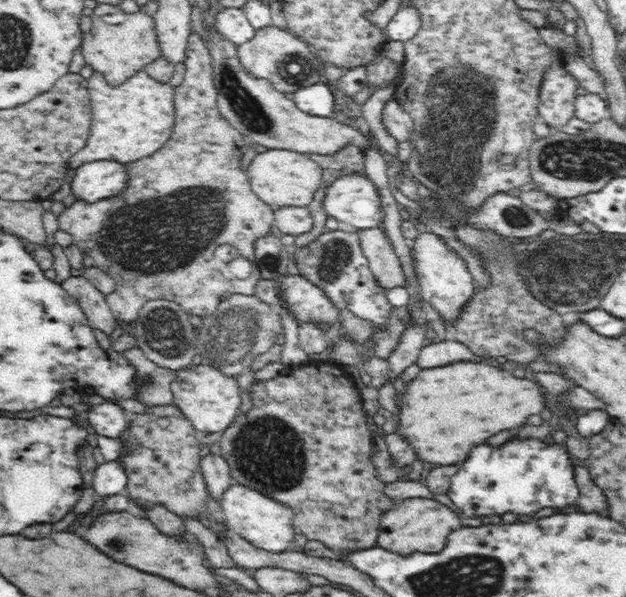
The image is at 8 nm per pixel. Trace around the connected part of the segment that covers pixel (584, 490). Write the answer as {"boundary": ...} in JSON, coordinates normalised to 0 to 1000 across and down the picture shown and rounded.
{"boundary":[[[915,777],[919,807],[925,814],[925,832],[920,839],[927,856],[952,858],[970,856],[970,834],[963,821],[944,802],[941,787],[933,781]]]}

